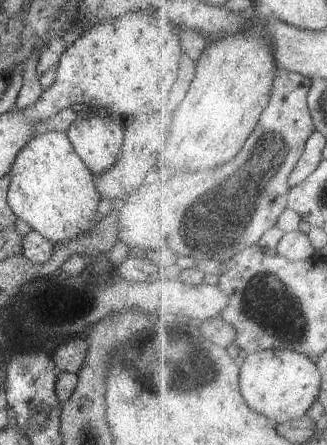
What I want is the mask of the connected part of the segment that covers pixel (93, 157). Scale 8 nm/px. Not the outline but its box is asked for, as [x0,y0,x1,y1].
[66,113,124,177]

